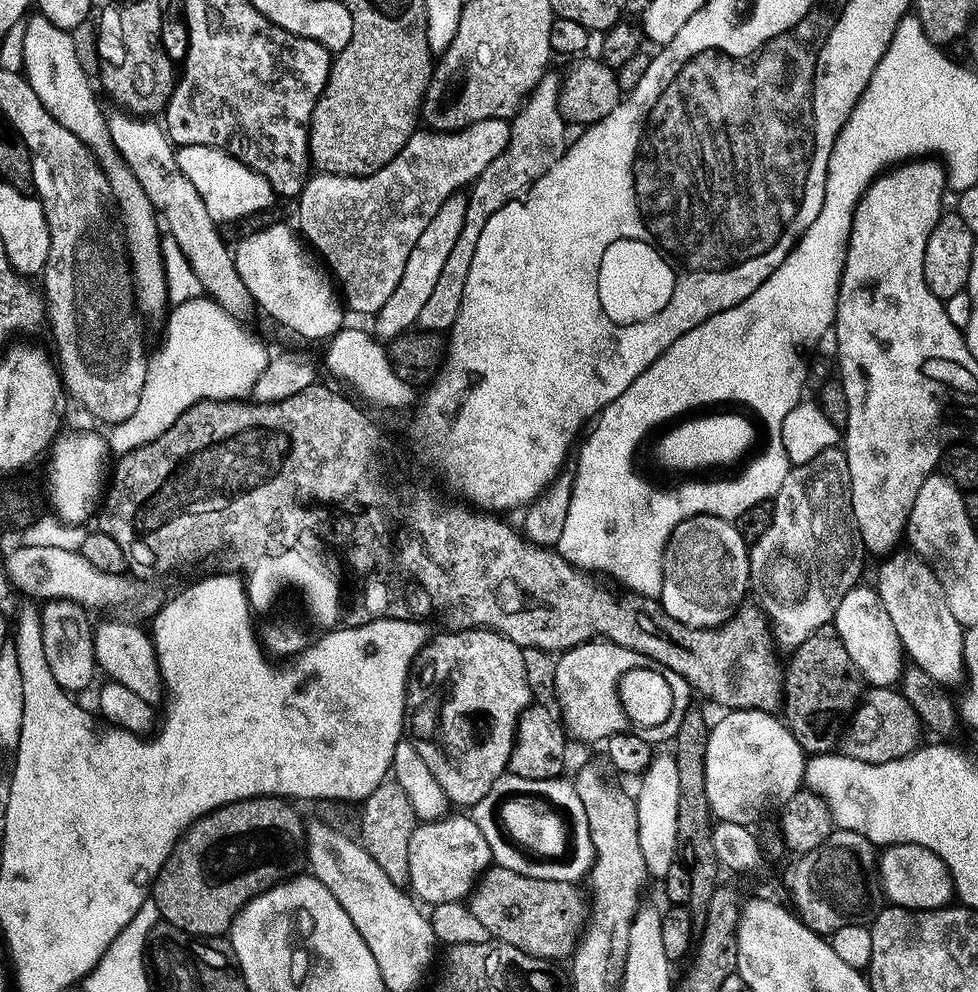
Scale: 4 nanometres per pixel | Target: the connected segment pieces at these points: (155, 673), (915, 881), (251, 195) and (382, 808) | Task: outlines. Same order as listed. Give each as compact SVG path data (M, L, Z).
M104 620L96 624L92 633L95 667L105 672L108 680L117 680L122 686L134 690L138 698L148 704L159 705L160 676L162 670L156 661L156 648L152 645L151 635L136 624L127 624L124 620Z
M889 844L879 853L878 884L888 895L887 903L897 908L942 908L954 896L952 876L942 858L917 844Z
M197 144L181 145L176 151L176 165L198 191L206 212L217 224L234 222L262 212L276 200L272 184L266 177L220 148Z
M385 780L371 792L361 805L362 826L358 837L374 862L386 871L386 876L398 885L405 885L409 876L410 836L418 819L410 804L410 798L396 781Z

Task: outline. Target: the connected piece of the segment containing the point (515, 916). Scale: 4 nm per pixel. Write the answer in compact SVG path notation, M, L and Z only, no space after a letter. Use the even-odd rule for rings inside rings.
M492 866L476 881L476 886L467 897L466 903L474 918L478 918L482 926L486 926L491 939L501 940L510 946L518 946L518 950L537 956L539 960L555 962L555 960L566 959L568 955L571 957L577 951L586 927L586 896L576 888L579 887L573 882L530 878L514 870Z

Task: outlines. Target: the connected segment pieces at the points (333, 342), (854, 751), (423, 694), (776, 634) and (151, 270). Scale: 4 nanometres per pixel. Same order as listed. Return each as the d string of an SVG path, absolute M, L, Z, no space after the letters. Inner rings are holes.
M345 326L329 339L326 347L326 366L331 374L352 386L366 401L384 408L404 408L417 403L417 389L396 376L383 345L367 329Z
M873 687L861 699L848 723L841 733L838 746L841 755L854 758L855 761L867 764L890 762L910 755L922 744L922 725L914 706L899 690L893 690L891 687Z
M464 627L468 628L462 629L461 632L444 632L441 636L433 635L420 649L413 661L414 678L409 679L408 699L406 701L406 728L411 739L420 743L420 754L430 768L430 773L437 779L439 786L443 788L445 798L453 805L471 806L482 798L486 798L486 790L490 790L490 786L494 786L494 782L499 776L505 775L512 748L516 745L516 723L519 722L520 715L529 708L533 700L532 688L528 685L528 668L524 665L525 649L519 648L514 642L510 642L510 638L492 632L489 628Z
M841 447L827 448L818 457L812 459L810 463L801 465L795 469L793 474L790 474L783 480L782 486L773 497L772 506L774 512L770 526L759 536L758 540L753 542L749 547L749 562L750 562L750 580L749 589L751 595L755 598L760 610L765 617L772 623L772 636L775 643L794 650L801 645L806 638L812 636L813 633L827 627L834 619L835 613L844 596L849 590L859 583L859 578L864 566L864 556L866 557L866 549L861 541L861 534L858 530L853 516L853 498L852 498L852 479L850 478L849 462L845 456L845 452Z
M36 14L23 25L22 35L24 38L23 75L30 82L34 94L38 94L42 106L46 106L49 114L58 122L62 122L62 126L66 126L66 130L73 132L92 153L100 166L111 199L112 196L116 199L116 208L120 211L118 224L122 229L122 240L126 245L132 274L134 303L143 315L145 312L148 316L163 317L170 303L163 254L160 249L162 228L158 223L158 213L153 208L150 198L146 198L146 190L142 190L142 182L134 178L130 166L120 157L120 151L110 138L105 113L100 113L100 106L96 102L95 94L92 93L93 81L82 72L77 55L74 54L73 33L60 29L41 14Z

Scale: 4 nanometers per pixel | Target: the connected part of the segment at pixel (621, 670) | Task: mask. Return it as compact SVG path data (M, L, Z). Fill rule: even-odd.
M588 641L557 657L554 690L560 704L560 718L567 735L584 742L604 742L629 729L618 687L627 671L649 668L651 661L636 651L626 650L611 641Z

